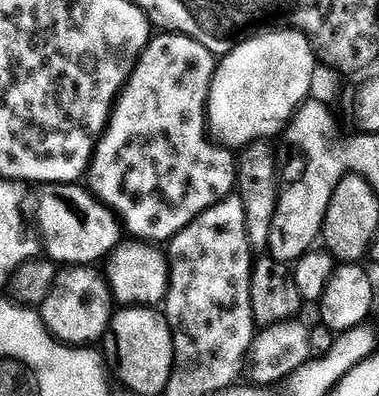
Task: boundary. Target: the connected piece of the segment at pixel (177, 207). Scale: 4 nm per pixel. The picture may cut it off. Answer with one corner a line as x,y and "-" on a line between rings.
160,33
156,36
149,42
148,48
140,54
139,61
136,62
135,67
131,70
131,76
126,84
126,90
119,98
118,105
123,109
124,116
116,113
114,120
111,122
110,135
112,133
112,143
101,142
98,150
95,152
97,171
96,176
90,180
90,191
91,194
96,196
99,202
111,207
113,212
123,220
127,232
129,229
130,232
136,234
133,236
153,245
164,245
175,239
179,231
189,227
203,211
210,209
216,203
222,202
223,199
227,199
229,195
237,190
238,163
235,158
233,160
220,159
221,148
210,138
208,98
210,97
212,78
218,66
217,56
212,55
210,50
206,49
204,45
186,35

